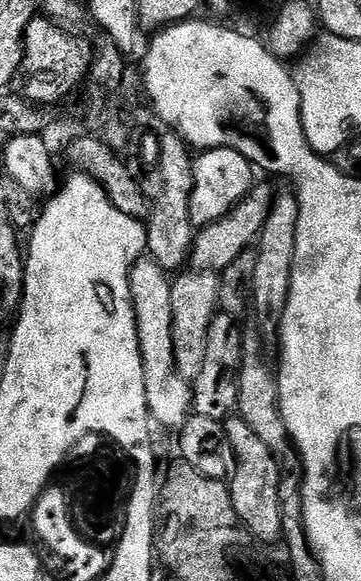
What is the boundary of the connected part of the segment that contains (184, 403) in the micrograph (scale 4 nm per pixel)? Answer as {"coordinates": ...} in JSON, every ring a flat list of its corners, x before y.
{"coordinates":[[140,259,131,266,131,302,135,308,147,409,157,425,179,429,190,416,193,389,175,367,175,317,171,282,172,278,152,259]]}

